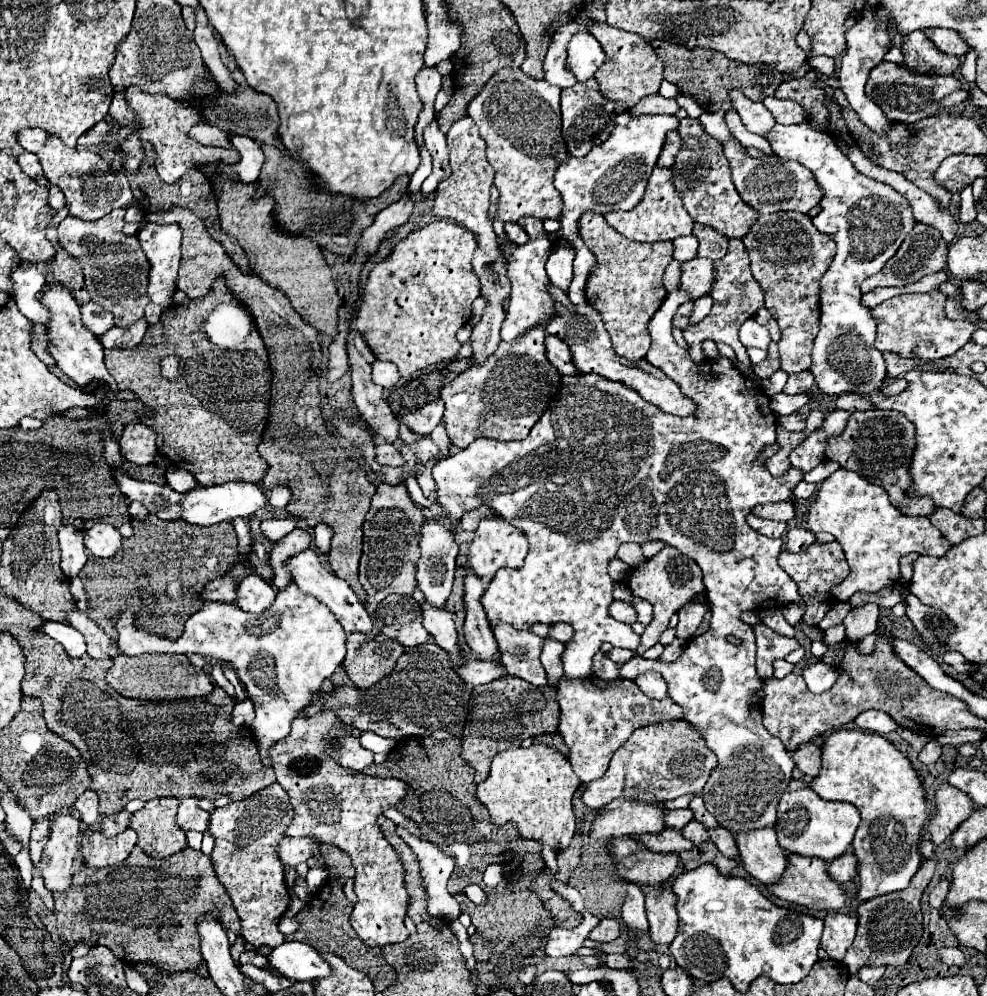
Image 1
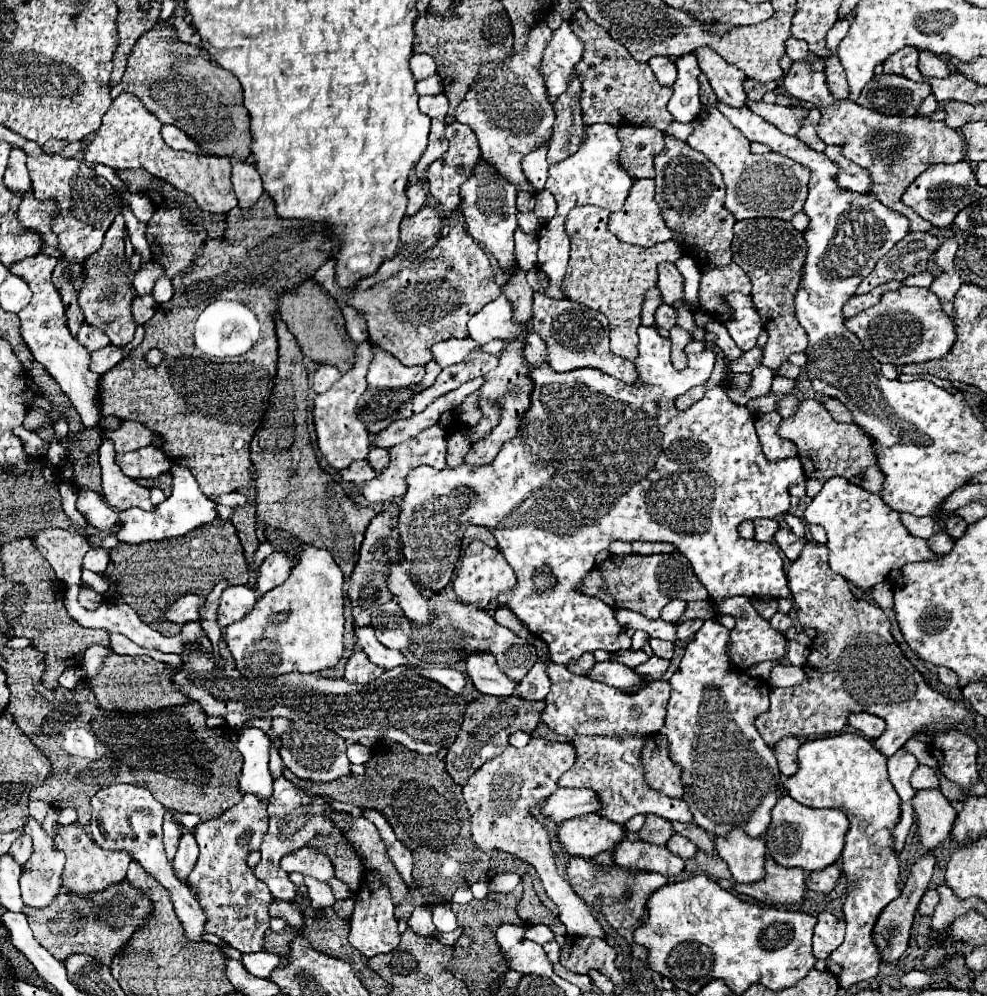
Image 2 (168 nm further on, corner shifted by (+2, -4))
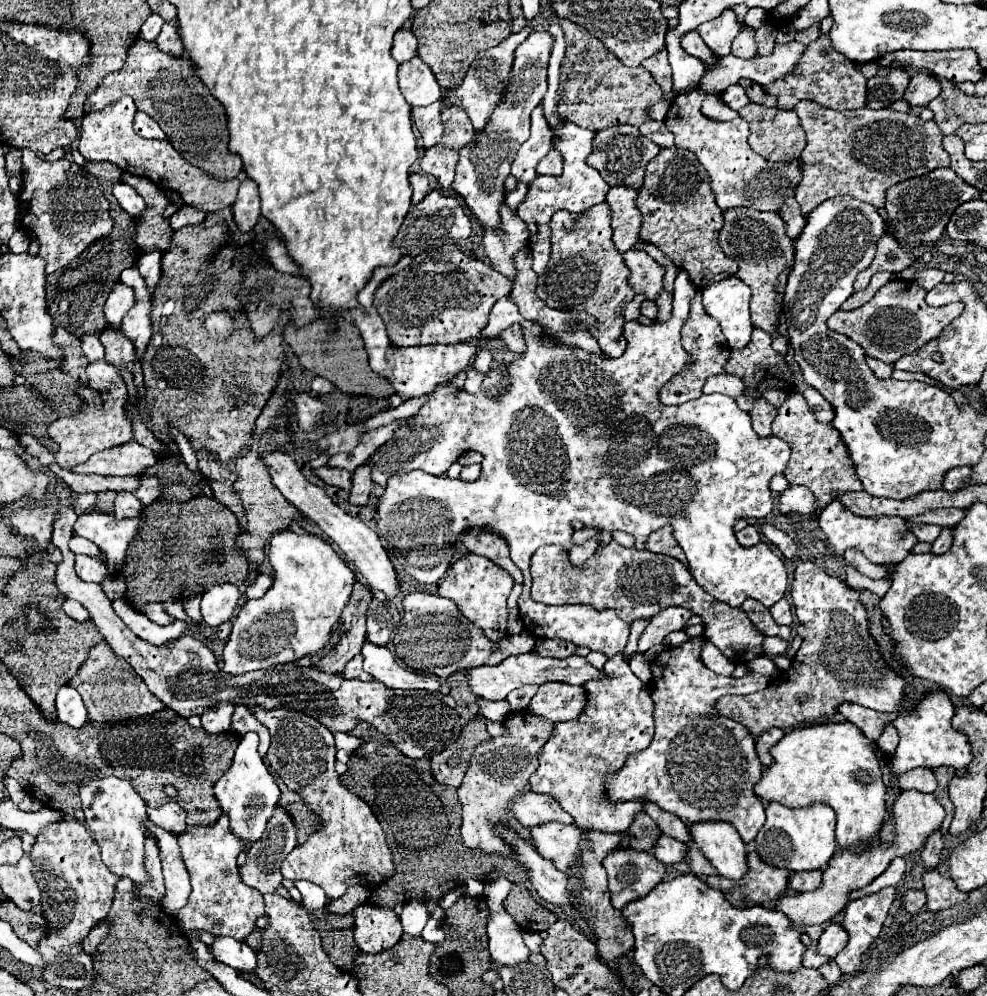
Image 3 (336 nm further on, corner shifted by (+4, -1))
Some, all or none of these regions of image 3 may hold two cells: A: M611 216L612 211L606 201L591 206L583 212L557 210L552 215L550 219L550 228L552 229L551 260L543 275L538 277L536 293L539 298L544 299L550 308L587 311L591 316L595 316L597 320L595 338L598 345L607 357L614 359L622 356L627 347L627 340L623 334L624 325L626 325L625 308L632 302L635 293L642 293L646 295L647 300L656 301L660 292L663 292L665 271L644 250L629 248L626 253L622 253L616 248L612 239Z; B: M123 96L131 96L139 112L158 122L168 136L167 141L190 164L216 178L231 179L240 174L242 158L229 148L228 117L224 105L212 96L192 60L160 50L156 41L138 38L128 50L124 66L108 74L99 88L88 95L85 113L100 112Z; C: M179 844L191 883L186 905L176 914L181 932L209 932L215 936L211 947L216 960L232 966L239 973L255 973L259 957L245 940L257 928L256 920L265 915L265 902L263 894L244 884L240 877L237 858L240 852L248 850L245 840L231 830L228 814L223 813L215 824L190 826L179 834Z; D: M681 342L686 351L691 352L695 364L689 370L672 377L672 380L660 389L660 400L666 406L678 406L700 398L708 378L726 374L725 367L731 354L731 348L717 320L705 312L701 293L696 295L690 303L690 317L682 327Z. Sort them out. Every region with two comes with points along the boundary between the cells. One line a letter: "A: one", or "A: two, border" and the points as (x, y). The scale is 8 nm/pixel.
A: two, border (624, 253), (623, 261), (628, 268), (629, 274), (627, 281), (635, 292)
B: one
C: two, border (215, 937), (217, 935), (226, 935), (239, 941), (244, 941)
D: one

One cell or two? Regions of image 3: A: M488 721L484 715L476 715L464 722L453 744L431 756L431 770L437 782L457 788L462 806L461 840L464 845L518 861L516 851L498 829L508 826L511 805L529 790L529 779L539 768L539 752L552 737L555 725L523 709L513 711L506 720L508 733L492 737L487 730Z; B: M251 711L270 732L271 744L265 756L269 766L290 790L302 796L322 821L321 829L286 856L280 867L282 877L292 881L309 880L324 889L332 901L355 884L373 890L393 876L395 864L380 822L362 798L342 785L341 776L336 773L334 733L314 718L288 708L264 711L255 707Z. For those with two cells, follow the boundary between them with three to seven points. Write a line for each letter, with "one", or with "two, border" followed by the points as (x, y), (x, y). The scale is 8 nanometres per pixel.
A: two, border (493, 739), (480, 743), (473, 750), (457, 789)
B: one

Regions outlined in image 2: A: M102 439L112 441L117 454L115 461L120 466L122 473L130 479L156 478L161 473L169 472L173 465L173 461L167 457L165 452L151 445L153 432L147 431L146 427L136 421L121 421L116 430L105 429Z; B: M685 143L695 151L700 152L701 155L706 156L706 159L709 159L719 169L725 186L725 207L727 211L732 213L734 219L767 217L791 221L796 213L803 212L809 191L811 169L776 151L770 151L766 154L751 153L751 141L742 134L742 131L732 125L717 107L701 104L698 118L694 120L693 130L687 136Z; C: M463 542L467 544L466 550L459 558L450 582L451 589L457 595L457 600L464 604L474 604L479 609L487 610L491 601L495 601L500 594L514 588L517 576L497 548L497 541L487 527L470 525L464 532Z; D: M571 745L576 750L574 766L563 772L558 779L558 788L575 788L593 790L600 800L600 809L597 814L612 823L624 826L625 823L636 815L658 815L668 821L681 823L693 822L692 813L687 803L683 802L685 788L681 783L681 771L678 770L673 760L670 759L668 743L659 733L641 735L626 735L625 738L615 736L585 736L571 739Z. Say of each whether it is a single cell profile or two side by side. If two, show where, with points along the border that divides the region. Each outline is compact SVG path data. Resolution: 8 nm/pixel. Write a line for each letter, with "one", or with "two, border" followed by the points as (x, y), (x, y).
A: two, border (150, 445), (128, 452), (116, 453)
B: one
C: two, border (467, 544), (477, 539), (496, 548)
D: two, border (646, 736), (640, 753), (644, 780), (650, 787), (667, 796), (681, 798)

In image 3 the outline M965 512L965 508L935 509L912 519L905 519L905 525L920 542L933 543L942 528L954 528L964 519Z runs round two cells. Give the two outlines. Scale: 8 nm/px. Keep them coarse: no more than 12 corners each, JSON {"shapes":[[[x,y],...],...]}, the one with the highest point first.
{"shapes":[[[965,508],[935,509],[905,519],[907,529],[918,523],[954,528]],[[918,523],[911,527],[917,540],[933,543],[942,528]]]}

